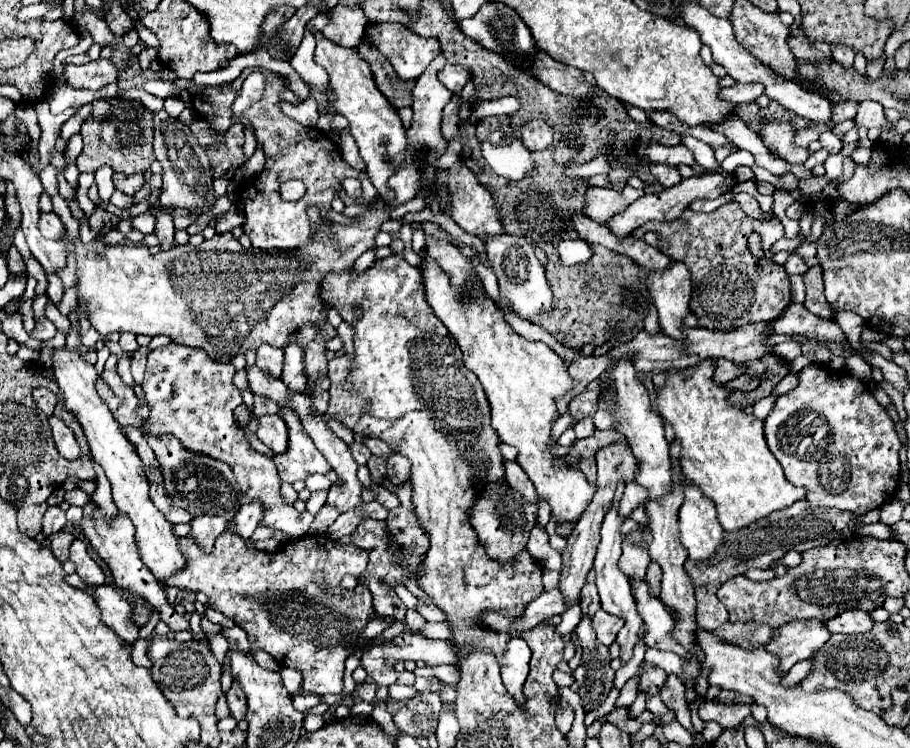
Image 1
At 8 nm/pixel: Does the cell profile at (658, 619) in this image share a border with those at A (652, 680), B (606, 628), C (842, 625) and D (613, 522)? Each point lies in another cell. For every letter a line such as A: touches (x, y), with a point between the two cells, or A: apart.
A: apart
B: apart
C: apart
D: touches (636, 604)

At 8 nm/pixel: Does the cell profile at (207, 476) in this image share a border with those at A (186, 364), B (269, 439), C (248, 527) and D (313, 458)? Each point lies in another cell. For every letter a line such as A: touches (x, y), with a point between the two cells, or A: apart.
A: touches (202, 453)
B: apart
C: touches (236, 514)
D: apart

